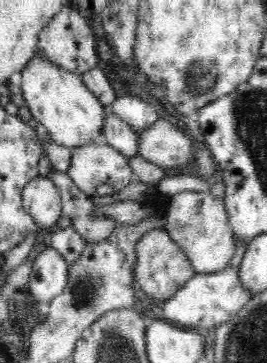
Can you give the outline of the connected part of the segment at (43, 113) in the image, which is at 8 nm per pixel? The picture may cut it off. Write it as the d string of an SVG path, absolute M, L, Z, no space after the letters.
M35 56L20 73L24 106L28 107L31 115L39 122L40 128L47 131L54 144L78 148L101 141L102 124L105 124L106 116L113 113L112 105L100 103L96 95L86 87L81 75L62 70L61 67L47 62L39 56Z

